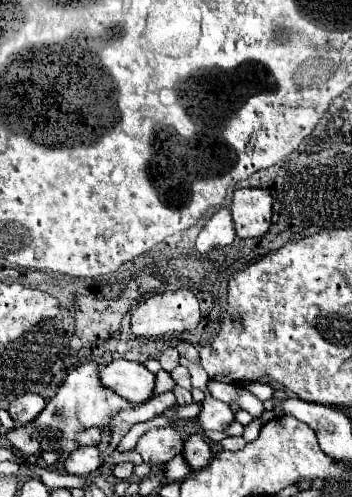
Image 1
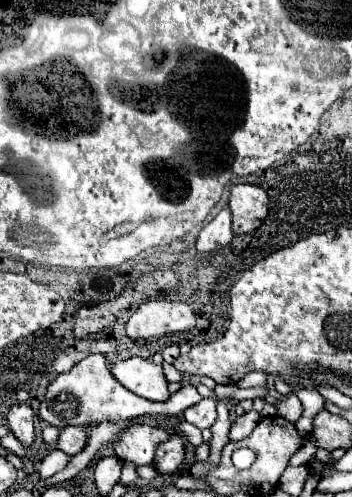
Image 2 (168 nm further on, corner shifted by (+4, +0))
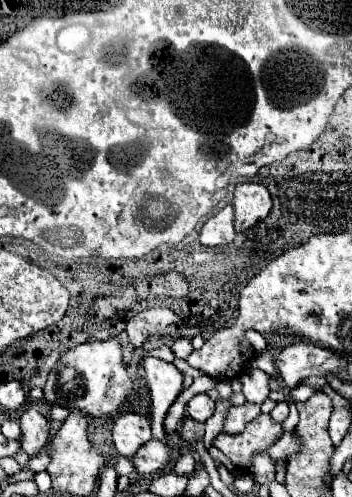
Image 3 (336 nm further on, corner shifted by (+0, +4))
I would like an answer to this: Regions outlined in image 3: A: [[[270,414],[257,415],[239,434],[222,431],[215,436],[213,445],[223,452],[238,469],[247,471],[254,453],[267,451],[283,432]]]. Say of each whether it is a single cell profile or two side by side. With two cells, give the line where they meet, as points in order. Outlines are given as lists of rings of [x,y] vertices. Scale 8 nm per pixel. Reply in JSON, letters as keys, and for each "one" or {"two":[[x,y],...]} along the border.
{"A":"one"}

